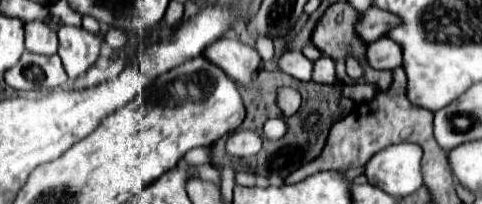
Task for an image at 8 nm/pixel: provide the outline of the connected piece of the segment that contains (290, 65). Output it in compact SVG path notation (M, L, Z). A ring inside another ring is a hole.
M288 49L278 59L278 65L282 71L286 71L288 75L292 75L300 81L310 81L310 77L312 77L312 61L308 61L300 51Z

